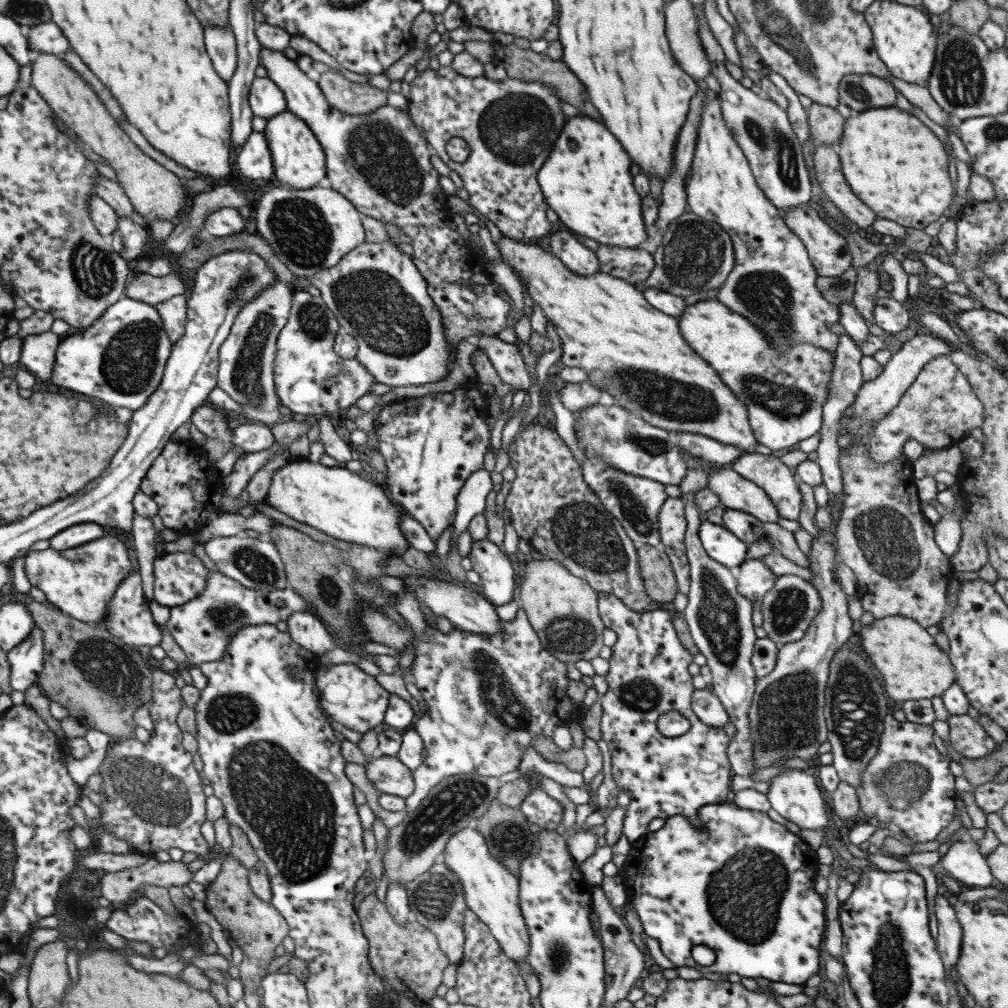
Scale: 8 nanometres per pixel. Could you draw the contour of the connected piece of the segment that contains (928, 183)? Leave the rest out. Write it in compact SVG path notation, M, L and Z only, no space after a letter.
M895 106L873 108L859 114L856 112L853 118L845 119L838 158L840 170L851 192L865 206L869 206L877 217L892 220L899 226L921 230L930 222L935 222L951 203L954 186L951 186L947 174L947 154L943 150L943 144L915 116L902 112Z

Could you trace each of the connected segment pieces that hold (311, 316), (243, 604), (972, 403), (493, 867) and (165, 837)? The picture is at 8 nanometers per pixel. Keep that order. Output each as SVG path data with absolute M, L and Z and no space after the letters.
M305 289L293 290L286 323L275 341L271 373L275 394L289 412L320 416L331 413L337 416L376 384L354 358L339 358L334 353L334 336L340 330L337 319L320 296L311 296Z
M210 571L205 579L205 589L201 595L169 608L166 629L171 633L174 642L185 654L186 661L194 666L201 662L219 661L223 658L230 636L243 626L275 625L287 621L293 613L309 613L309 607L292 589L260 592L248 590L221 573Z
M946 355L932 358L918 377L902 394L899 402L881 420L876 422L868 437L866 450L870 459L877 464L903 457L903 444L909 438L919 442L927 450L938 450L949 444L956 444L969 429L983 424L984 408L973 394L963 374Z
M462 828L445 841L440 861L456 876L463 889L467 908L487 925L492 937L499 943L501 950L515 964L526 960L529 939L524 918L518 905L518 879L504 869L490 853L483 835L476 829Z
M162 668L153 669L151 684L148 711L153 730L149 740L143 743L129 737L109 744L98 768L105 801L98 805L100 811L93 819L115 838L128 842L133 852L146 854L148 859L158 850L179 848L209 860L211 848L199 833L199 826L205 822L206 797L201 791L204 779L193 767L191 753L182 747L182 732L176 724L177 714L184 706L180 688Z

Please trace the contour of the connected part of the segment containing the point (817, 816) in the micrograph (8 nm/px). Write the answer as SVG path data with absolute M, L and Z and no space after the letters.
M786 768L779 775L771 778L769 784L764 795L767 797L770 807L777 812L786 825L794 830L798 828L806 828L807 830L823 829L827 822L826 806L828 802L826 797L822 796L817 789L813 776L809 775L807 771Z

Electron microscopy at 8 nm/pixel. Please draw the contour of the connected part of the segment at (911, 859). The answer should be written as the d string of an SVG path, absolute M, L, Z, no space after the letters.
M937 850L931 852L910 853L903 857L904 862L909 864L912 871L915 871L923 879L925 887L925 901L927 901L927 928L931 939L937 939L937 926L933 914L933 902L936 895L935 876L931 866L937 863L939 854Z

